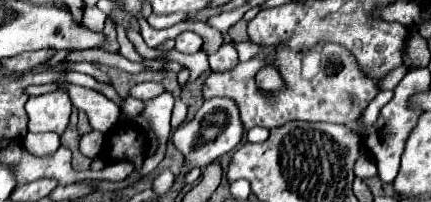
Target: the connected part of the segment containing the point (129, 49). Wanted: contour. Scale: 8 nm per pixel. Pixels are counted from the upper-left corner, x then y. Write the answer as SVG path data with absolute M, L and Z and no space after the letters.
M115 22L114 24L117 32L117 41L120 45L120 54L133 62L141 63L141 61L144 61L145 59L138 54L134 45L127 38L124 27L121 24Z

